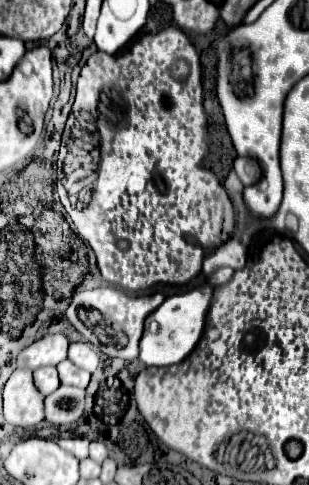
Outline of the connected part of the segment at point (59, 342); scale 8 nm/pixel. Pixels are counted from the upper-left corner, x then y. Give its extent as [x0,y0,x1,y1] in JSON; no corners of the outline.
[17,334,69,368]

